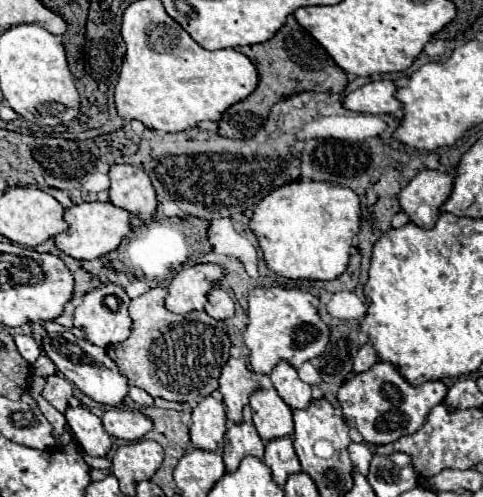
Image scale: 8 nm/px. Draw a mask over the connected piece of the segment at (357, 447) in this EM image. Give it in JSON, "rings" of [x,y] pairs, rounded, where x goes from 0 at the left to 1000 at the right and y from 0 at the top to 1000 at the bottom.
{"rings":[[[725,893],[720,909],[725,909],[725,922],[733,930],[733,950],[758,958],[762,942],[766,942],[766,926],[770,926],[766,897],[758,897],[758,893]]]}

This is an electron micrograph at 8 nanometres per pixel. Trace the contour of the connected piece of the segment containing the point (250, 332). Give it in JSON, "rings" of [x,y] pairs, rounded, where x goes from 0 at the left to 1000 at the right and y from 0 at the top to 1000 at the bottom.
{"rings":[[[534,575],[513,596],[513,656],[505,664],[505,688],[518,704],[518,740],[542,753],[559,753],[571,728],[596,724],[609,740],[617,740],[625,728],[646,724],[663,716],[675,704],[675,692],[683,684],[683,660],[675,648],[667,648],[658,620],[658,600],[642,588],[629,588],[621,579],[588,579],[588,575]]]}

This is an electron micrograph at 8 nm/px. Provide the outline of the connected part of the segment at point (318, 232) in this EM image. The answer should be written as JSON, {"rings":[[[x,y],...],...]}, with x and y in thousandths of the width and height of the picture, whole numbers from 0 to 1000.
{"rings":[[[617,362],[559,386],[534,410],[518,459],[538,483],[555,539],[571,551],[609,563],[692,563],[720,539],[745,443],[745,398],[733,382],[683,366]]]}

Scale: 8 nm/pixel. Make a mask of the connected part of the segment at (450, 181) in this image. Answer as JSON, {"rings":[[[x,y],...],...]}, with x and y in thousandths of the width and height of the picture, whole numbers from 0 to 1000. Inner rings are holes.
{"rings":[[[874,342],[828,386],[828,414],[849,443],[874,459],[894,459],[907,447],[911,419],[940,378],[940,354],[911,342]],[[874,419],[886,419],[878,431]]]}

